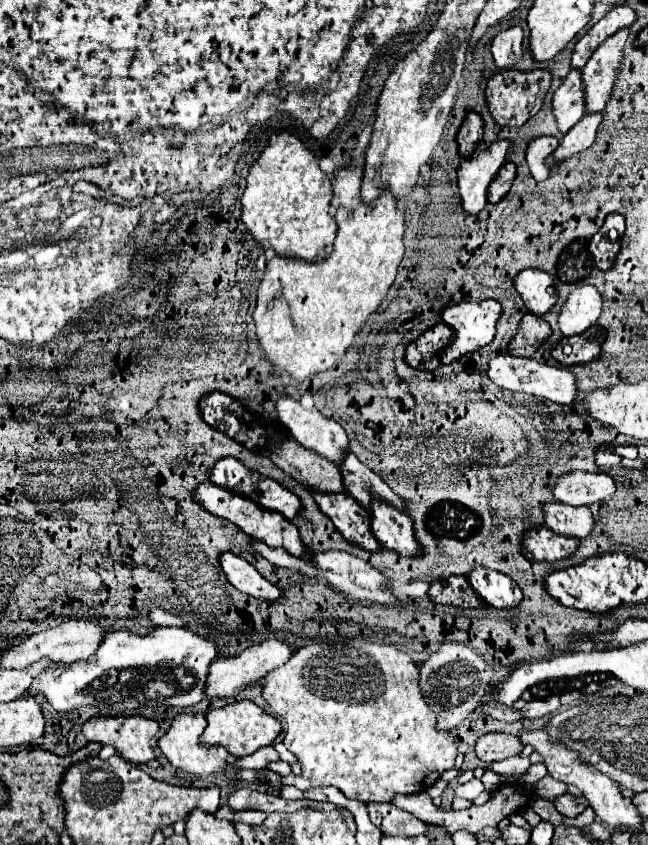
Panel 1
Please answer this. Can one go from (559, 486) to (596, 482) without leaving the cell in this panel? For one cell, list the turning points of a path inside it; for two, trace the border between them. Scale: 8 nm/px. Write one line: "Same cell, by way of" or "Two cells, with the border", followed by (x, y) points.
Same cell, by way of (564, 483)

